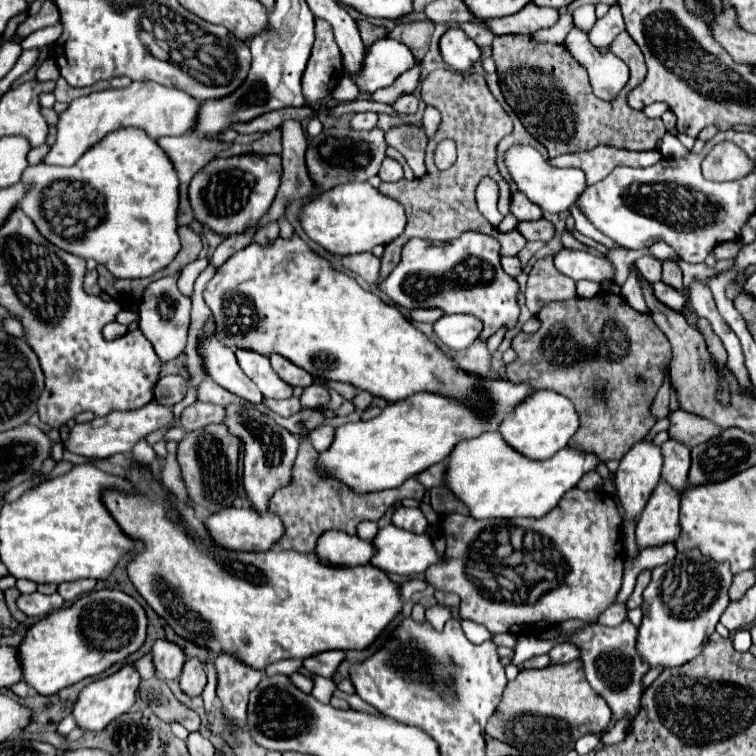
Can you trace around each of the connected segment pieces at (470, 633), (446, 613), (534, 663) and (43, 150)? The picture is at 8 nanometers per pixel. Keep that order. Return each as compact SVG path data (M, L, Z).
M461 620L461 626L463 626L463 632L467 634L467 638L469 638L469 640L473 640L474 644L480 644L486 640L490 640L492 637L491 632L489 632L485 626L477 624L477 622Z
M431 606L429 610L427 610L427 622L435 628L435 630L443 630L443 626L445 626L445 622L451 618L451 610L449 608L445 608L445 606Z
M541 654L541 656L533 656L533 658L525 660L525 662L519 666L519 670L527 670L527 668L545 668L545 666L549 666L549 664L551 664L549 654Z
M43 144L41 147L32 148L27 155L27 160L30 165L39 164L46 154L49 152L49 146Z

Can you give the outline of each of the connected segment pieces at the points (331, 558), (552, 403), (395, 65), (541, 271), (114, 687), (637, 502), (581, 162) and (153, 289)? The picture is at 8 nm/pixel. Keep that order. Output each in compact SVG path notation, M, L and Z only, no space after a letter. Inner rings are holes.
M327 530L319 536L313 554L325 566L351 568L359 564L369 564L373 556L373 546L371 542L365 542L357 536L349 536L337 530Z
M539 390L529 400L525 400L525 404L521 404L521 408L517 408L517 412L513 412L513 416L505 420L505 424L501 424L499 432L503 440L519 454L531 460L547 460L555 452L567 446L577 426L579 426L579 418L569 398L565 398L555 390Z
M381 38L365 48L361 68L347 76L357 84L361 96L365 96L393 84L393 80L401 72L407 72L413 64L415 58L405 44L391 38Z
M547 256L543 260L537 260L533 270L529 272L527 280L527 308L535 316L545 304L553 300L569 300L575 298L577 290L575 284L569 284L569 278L563 276L555 266L553 258Z
M129 662L129 664L121 666L121 670L117 670L115 674L87 684L81 690L81 694L77 698L77 704L73 708L73 716L77 720L77 726L81 726L83 730L99 732L101 728L105 728L105 724L109 724L111 720L115 720L117 716L125 714L135 704L139 682L141 682L141 676L139 676L137 668Z
M637 442L623 458L615 474L617 498L623 508L623 520L637 520L651 492L661 480L661 450L655 444Z
M597 146L589 152L573 152L563 154L559 158L549 158L549 164L553 166L573 166L581 168L587 174L589 184L595 184L597 180L603 180L615 166L651 166L657 160L661 160L661 153L657 150L631 151L615 146Z
M177 276L161 278L147 286L145 298L139 306L139 328L145 334L145 338L153 344L163 364L179 358L185 352L187 330L189 330L189 310L191 310L191 300L179 292Z

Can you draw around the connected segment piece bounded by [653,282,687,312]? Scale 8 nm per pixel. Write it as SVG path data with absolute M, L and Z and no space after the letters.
M655 282L655 284L653 284L653 290L655 290L655 296L657 296L665 306L669 306L669 308L673 308L673 310L677 310L677 312L683 310L685 304L687 304L687 298L685 298L683 290L675 290L675 288L671 288L669 284Z

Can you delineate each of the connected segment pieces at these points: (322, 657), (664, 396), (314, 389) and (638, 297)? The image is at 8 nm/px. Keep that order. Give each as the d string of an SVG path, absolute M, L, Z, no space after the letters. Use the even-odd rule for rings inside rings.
M329 650L329 652L315 654L315 656L309 656L307 660L303 660L303 668L307 668L311 674L317 674L317 676L333 680L335 672L337 672L337 668L339 668L339 664L343 660L345 660L345 652Z
M665 376L665 384L659 388L651 404L651 414L655 416L655 420L661 420L669 414L669 396L671 396L671 384L669 384L669 376Z
M316 383L306 387L300 397L300 402L305 407L326 407L329 400L327 389Z
M629 276L629 278L627 278L627 282L625 282L623 288L621 288L621 296L625 296L625 300L627 300L633 308L637 308L639 312L649 314L649 308L647 308L645 300L643 300L643 292L641 292L639 280L637 280L635 276Z

